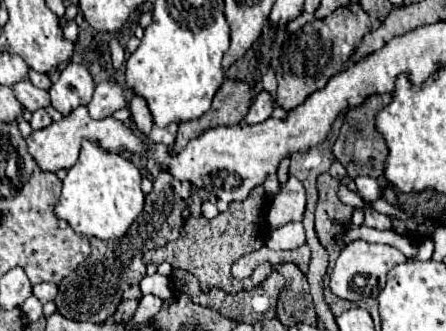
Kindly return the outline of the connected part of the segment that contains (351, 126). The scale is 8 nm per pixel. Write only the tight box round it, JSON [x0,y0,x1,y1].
[334,93,392,179]

